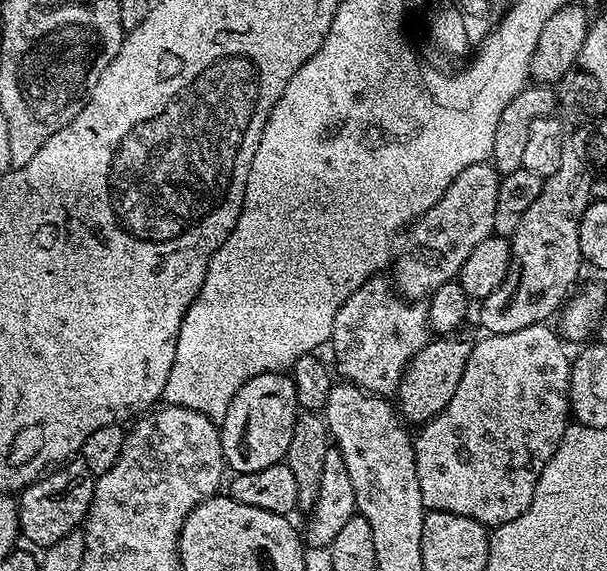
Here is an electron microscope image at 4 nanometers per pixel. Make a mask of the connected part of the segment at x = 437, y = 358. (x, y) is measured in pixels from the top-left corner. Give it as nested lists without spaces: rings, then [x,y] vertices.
[[[462,333],[440,335],[431,338],[424,349],[412,357],[396,392],[396,407],[403,420],[421,425],[446,408],[448,401],[452,401],[452,393],[456,393],[456,385],[460,385],[460,377],[464,377],[464,365],[468,365],[474,345],[475,340],[465,339]]]

